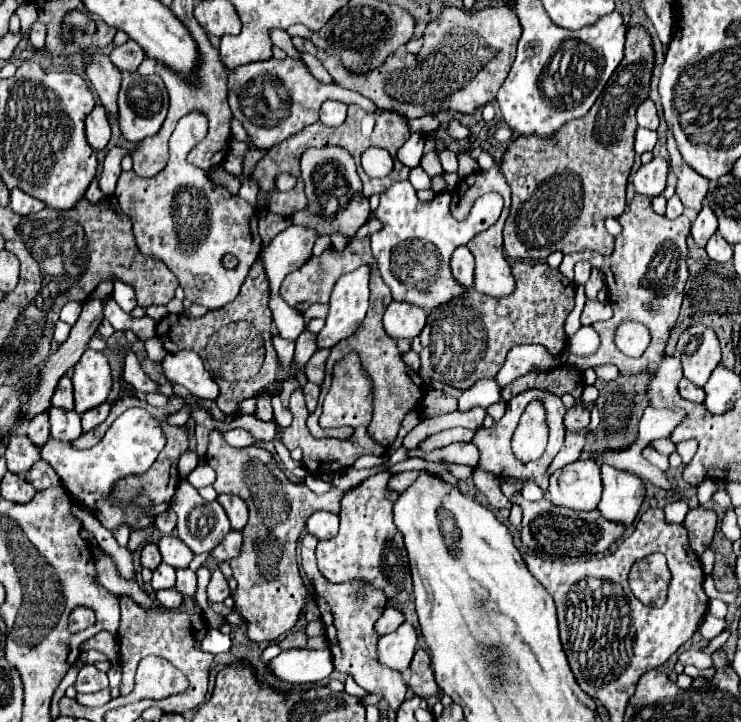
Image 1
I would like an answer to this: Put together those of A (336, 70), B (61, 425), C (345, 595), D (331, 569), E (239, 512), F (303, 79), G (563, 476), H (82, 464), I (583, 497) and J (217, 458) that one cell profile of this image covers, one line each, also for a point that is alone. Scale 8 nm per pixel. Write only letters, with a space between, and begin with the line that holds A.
A
B
C
D
E
F
G I
H
J

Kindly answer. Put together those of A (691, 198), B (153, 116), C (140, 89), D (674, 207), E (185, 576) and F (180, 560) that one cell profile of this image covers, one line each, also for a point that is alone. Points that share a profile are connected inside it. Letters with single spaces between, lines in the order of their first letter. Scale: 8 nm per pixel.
A
B C
D
E
F

